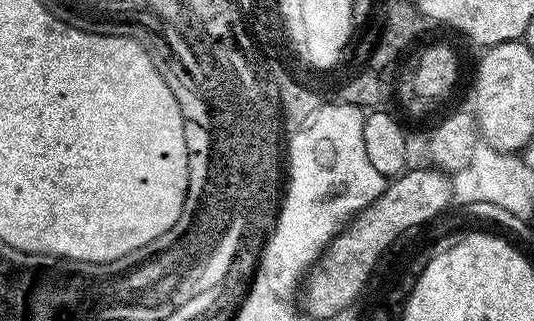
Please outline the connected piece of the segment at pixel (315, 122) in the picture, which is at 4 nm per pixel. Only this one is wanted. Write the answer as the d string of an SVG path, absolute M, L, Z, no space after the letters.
M325 103L286 143L286 188L282 193L276 225L264 243L258 266L258 274L267 280L267 285L279 299L292 297L295 293L297 296L306 274L323 256L336 234L356 214L372 205L386 188L386 178L370 163L366 155L366 143L362 143L365 110L358 106L335 104Z

